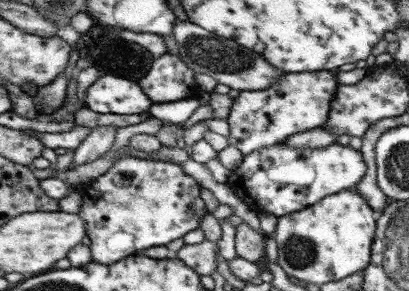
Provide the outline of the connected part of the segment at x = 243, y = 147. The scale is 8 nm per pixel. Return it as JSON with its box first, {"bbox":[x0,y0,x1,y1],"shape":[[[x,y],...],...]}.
{"bbox":[227,71,338,156],"shape":[[[329,71],[283,73],[265,90],[241,90],[232,100],[227,116],[229,146],[235,146],[242,156],[289,136],[323,126],[328,120],[329,106],[338,83]]]}

